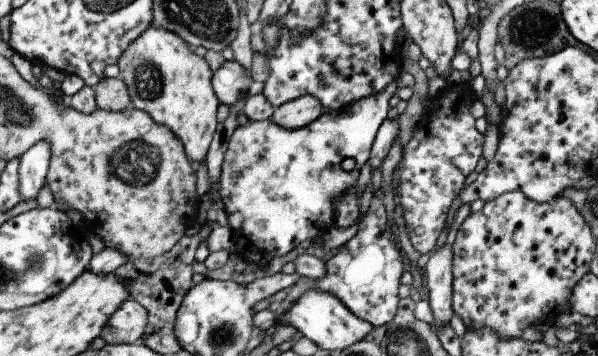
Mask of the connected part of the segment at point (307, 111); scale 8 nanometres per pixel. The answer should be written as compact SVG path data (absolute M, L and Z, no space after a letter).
M303 95L278 105L272 111L271 121L287 130L305 127L324 112L318 99L313 95Z

